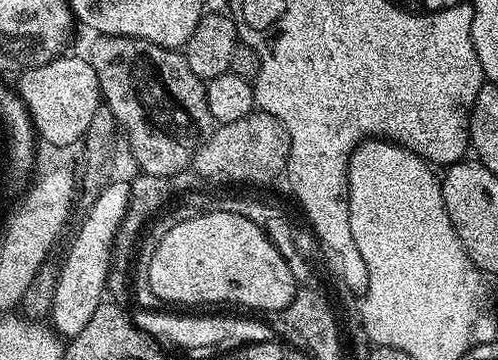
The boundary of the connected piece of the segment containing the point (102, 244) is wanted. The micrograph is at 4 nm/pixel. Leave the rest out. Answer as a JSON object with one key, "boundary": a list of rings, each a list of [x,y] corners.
{"boundary":[[[126,179],[114,180],[94,193],[95,201],[71,240],[67,261],[59,264],[57,294],[53,294],[49,324],[60,337],[70,338],[81,334],[81,330],[85,330],[85,325],[89,323],[89,318],[93,318],[99,305],[104,303],[107,275],[111,273],[111,258],[115,250],[115,235],[125,218],[125,210],[131,197],[130,183]]]}

